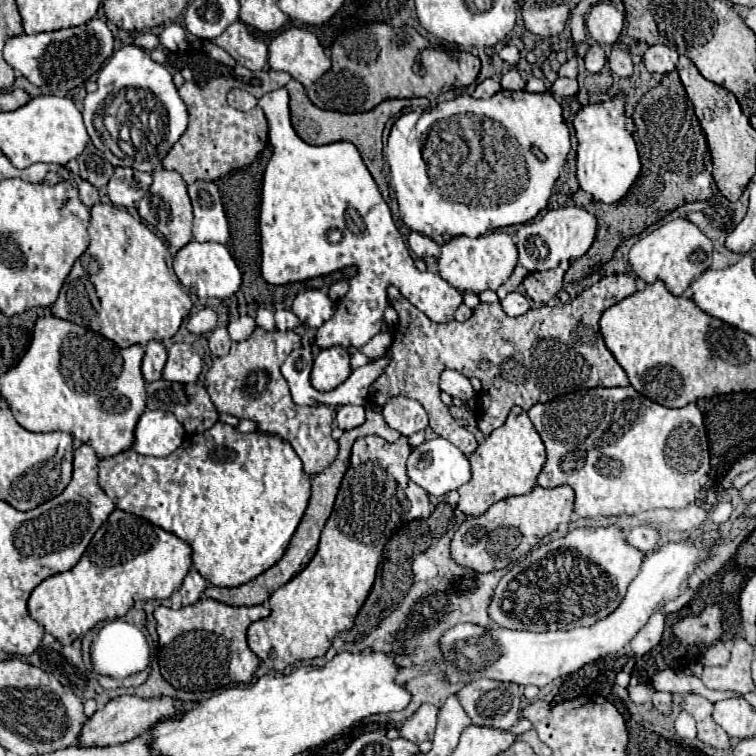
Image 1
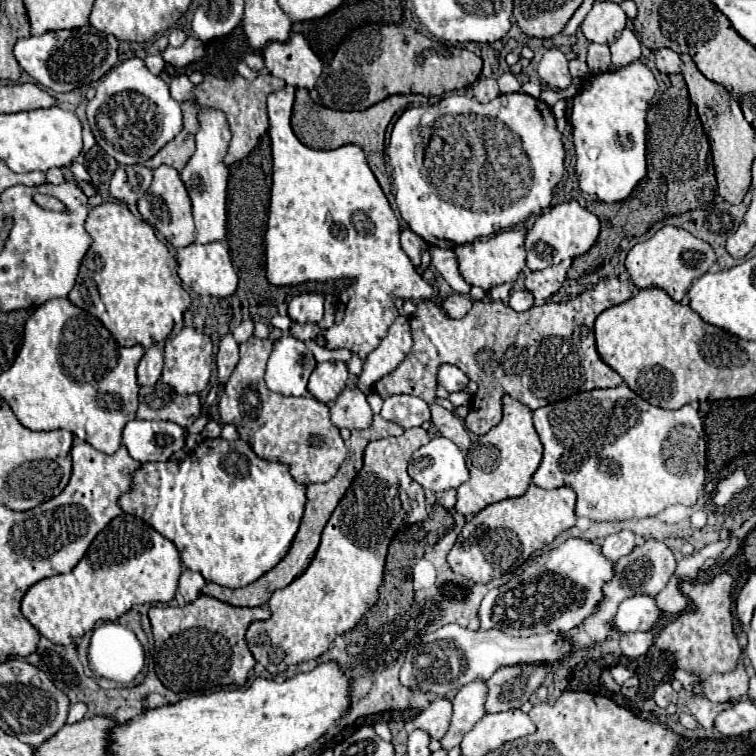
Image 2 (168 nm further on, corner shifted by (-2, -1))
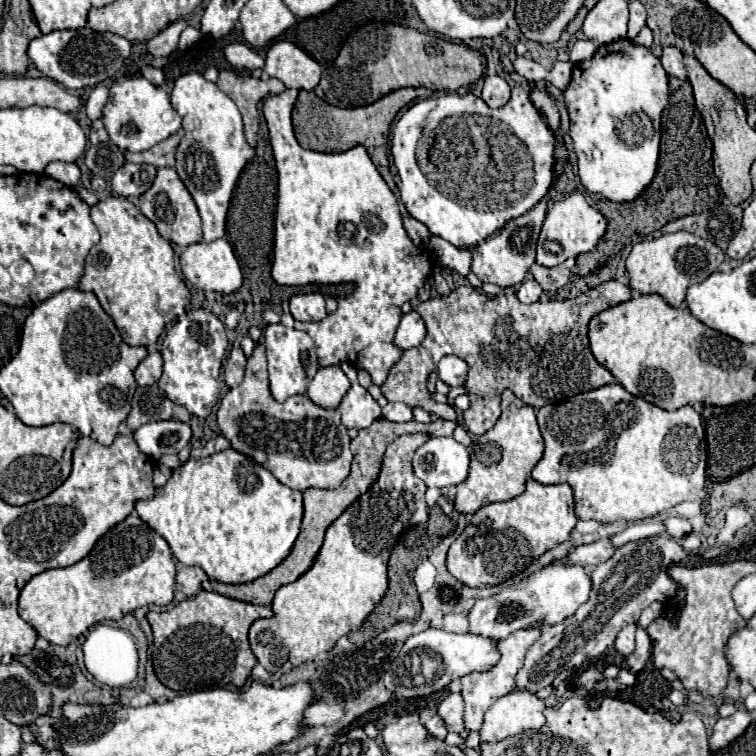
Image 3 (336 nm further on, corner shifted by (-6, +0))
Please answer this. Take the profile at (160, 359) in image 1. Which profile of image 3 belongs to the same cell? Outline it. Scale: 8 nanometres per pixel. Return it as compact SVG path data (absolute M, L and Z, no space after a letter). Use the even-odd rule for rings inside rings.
M158 351L150 353L134 371L138 385L154 385L162 375L162 355Z

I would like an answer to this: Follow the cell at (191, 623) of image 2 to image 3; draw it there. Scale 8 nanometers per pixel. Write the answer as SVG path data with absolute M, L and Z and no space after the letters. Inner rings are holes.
M200 591L196 597L188 597L178 603L174 609L168 611L150 611L146 615L152 631L154 631L154 645L152 645L152 665L158 679L178 691L206 691L214 685L234 685L242 687L250 677L252 667L256 665L256 657L248 645L248 629L260 617L272 617L272 609L264 605L252 605L244 601L236 601L218 593Z

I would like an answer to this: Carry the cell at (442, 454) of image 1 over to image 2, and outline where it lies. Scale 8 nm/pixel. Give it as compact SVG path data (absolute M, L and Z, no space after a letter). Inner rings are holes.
M434 438L418 448L408 464L408 474L422 488L444 492L468 480L466 454L448 438Z

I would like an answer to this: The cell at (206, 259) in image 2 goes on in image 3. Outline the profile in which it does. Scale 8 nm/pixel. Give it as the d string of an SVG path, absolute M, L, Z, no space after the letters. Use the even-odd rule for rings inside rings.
M226 239L186 247L180 255L180 265L186 281L204 291L234 293L242 285L240 265Z

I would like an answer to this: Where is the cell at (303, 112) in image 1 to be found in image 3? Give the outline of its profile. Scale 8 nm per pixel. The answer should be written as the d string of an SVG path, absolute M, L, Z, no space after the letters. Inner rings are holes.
M416 87L416 89L398 89L388 93L386 97L382 97L380 101L366 105L366 107L354 107L354 109L342 109L342 107L334 107L328 105L326 101L320 101L320 97L316 97L314 91L300 91L298 101L294 105L292 111L292 123L294 123L294 133L298 143L304 149L312 149L312 151L322 151L322 153L342 153L352 149L354 145L364 145L368 155L372 157L376 169L380 171L380 175L384 177L384 181L388 183L388 187L392 191L396 191L396 183L392 179L390 167L388 167L388 135L390 135L390 123L394 121L396 113L416 101L416 99L428 99L432 97L434 91L432 89L424 89L424 87Z

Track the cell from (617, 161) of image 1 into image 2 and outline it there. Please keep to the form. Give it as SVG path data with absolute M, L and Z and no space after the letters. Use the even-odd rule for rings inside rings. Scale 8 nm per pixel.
M632 62L616 72L592 76L584 90L572 100L572 142L576 150L576 176L584 194L594 194L602 202L620 202L630 196L634 186L646 176L646 110L648 102L658 90L654 74L640 62Z

